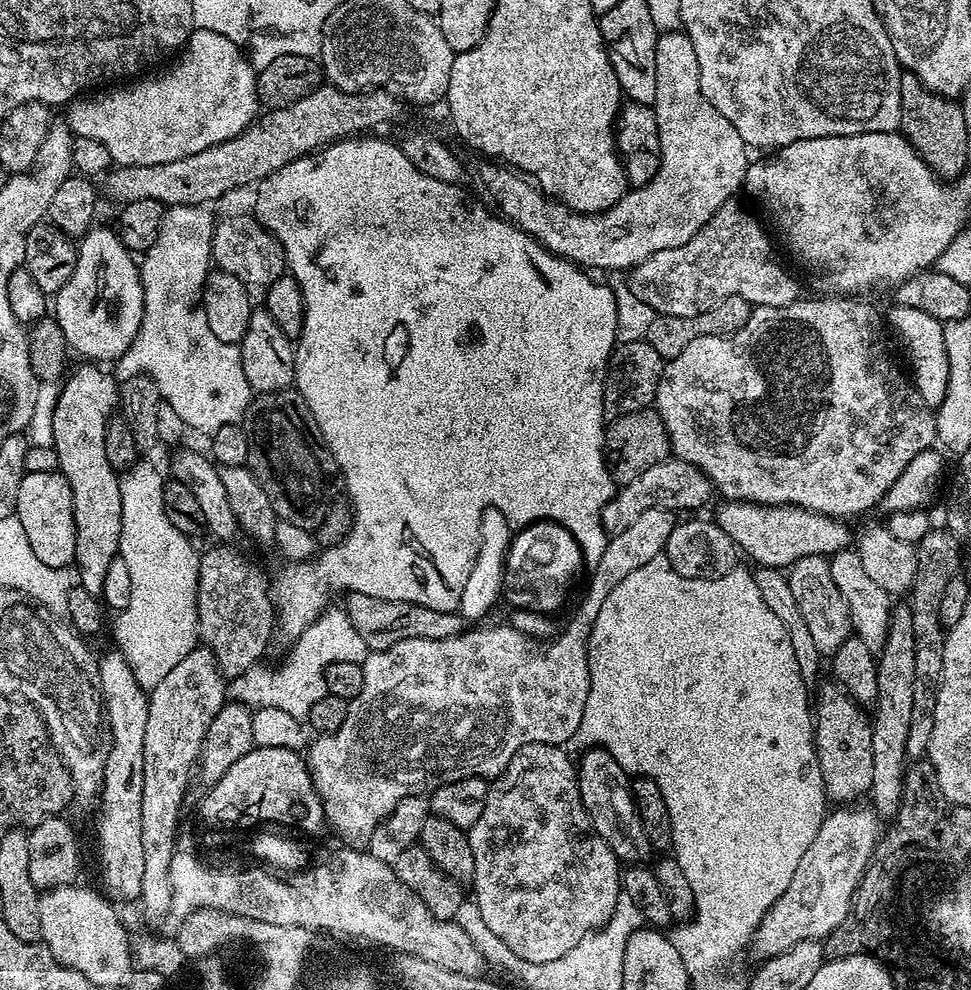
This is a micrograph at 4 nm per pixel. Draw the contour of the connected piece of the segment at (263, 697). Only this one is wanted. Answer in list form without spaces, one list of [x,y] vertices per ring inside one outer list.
[[[329,606],[319,613],[320,617],[308,623],[306,630],[302,630],[300,636],[295,637],[292,649],[288,652],[288,657],[281,662],[280,668],[264,668],[257,666],[246,670],[241,676],[233,676],[227,681],[227,695],[237,704],[245,704],[247,708],[258,709],[262,707],[274,707],[284,710],[290,714],[291,718],[301,722],[307,721],[310,714],[310,708],[314,706],[323,696],[329,695],[324,672],[331,663],[336,662],[354,662],[363,665],[364,659],[368,657],[370,649],[366,642],[362,642],[358,630],[354,630],[354,625],[350,618],[344,612],[343,607]]]

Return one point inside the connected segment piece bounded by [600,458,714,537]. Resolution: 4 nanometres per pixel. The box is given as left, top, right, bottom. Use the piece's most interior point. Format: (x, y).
(675, 485)

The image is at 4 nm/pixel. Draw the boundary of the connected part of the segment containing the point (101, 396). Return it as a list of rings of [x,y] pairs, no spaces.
[[[92,362],[81,363],[81,368],[76,368],[67,373],[66,379],[59,385],[60,397],[56,400],[56,405],[52,408],[52,440],[50,439],[51,447],[56,449],[58,454],[58,462],[60,463],[59,471],[66,478],[66,482],[70,482],[70,490],[72,491],[72,501],[74,502],[74,526],[76,527],[76,559],[75,567],[80,567],[79,587],[90,590],[90,594],[100,596],[104,591],[104,583],[106,582],[106,574],[110,570],[110,562],[118,559],[120,551],[120,535],[122,534],[122,490],[120,489],[120,476],[117,469],[113,467],[110,458],[106,454],[106,430],[108,429],[108,421],[112,419],[117,411],[120,402],[120,390],[118,380],[111,371],[103,372],[103,367],[97,366]]]

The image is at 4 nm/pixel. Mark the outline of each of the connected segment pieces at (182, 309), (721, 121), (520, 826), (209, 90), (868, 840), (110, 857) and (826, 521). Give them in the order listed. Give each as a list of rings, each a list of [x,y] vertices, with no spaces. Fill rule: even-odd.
[[[203,204],[165,207],[158,238],[139,261],[140,281],[144,291],[144,317],[140,333],[136,335],[126,354],[122,354],[114,364],[115,375],[121,381],[141,374],[150,377],[158,386],[162,400],[174,406],[175,413],[182,418],[186,428],[205,434],[222,430],[222,426],[227,424],[241,423],[254,395],[242,370],[239,347],[230,342],[222,342],[222,338],[218,338],[214,330],[210,330],[210,322],[206,322],[202,303],[204,284],[213,267],[212,230],[218,223],[218,216],[212,210]]]
[[[683,30],[659,33],[654,50],[654,66],[654,107],[660,131],[658,142],[662,146],[658,174],[654,174],[654,178],[650,178],[650,182],[646,182],[641,188],[632,188],[625,192],[624,197],[606,211],[573,212],[559,200],[544,195],[531,179],[525,178],[511,167],[490,162],[492,164],[484,164],[480,168],[480,180],[488,187],[493,200],[491,203],[498,209],[499,215],[505,220],[511,220],[523,232],[529,232],[542,247],[549,248],[556,256],[571,260],[585,270],[601,268],[607,274],[616,274],[621,270],[633,269],[636,264],[660,250],[682,246],[710,222],[710,218],[713,218],[724,203],[736,196],[736,191],[739,193],[743,189],[744,175],[750,163],[750,149],[738,130],[734,130],[734,126],[730,126],[730,122],[726,122],[726,118],[722,118],[722,114],[718,114],[718,110],[704,100],[702,86],[698,82],[698,58],[694,54],[694,42],[690,42]]]
[[[559,744],[522,746],[522,750],[518,750],[514,754],[514,758],[510,758],[508,769],[499,776],[494,787],[489,791],[486,802],[482,806],[482,814],[478,814],[478,822],[474,822],[474,826],[467,829],[470,854],[474,854],[474,870],[470,887],[476,891],[474,902],[482,914],[482,922],[486,922],[486,926],[491,932],[498,934],[498,938],[502,938],[502,942],[506,942],[506,946],[510,946],[510,950],[519,960],[535,964],[554,962],[554,958],[562,958],[566,954],[570,954],[570,950],[574,950],[574,946],[578,946],[578,942],[582,942],[582,938],[603,928],[604,923],[617,912],[619,904],[616,903],[622,900],[622,865],[610,850],[610,846],[606,846],[606,842],[602,842],[602,838],[598,838],[598,834],[592,829],[590,818],[582,806],[580,787],[576,781],[577,765],[564,751],[565,749]]]
[[[196,28],[188,35],[188,41],[174,62],[176,65],[161,76],[125,83],[128,84],[125,88],[116,88],[105,96],[84,94],[72,100],[67,105],[66,123],[73,137],[94,138],[94,142],[102,142],[102,146],[110,150],[113,165],[158,166],[162,162],[178,162],[178,158],[198,154],[198,150],[226,142],[246,130],[256,119],[261,107],[256,97],[257,69],[252,67],[252,61],[242,51],[241,45],[230,42],[230,38],[222,34],[214,34],[214,30]]]
[[[836,806],[825,815],[818,834],[814,834],[814,842],[806,846],[806,854],[802,854],[802,862],[798,862],[798,870],[794,870],[794,878],[790,878],[790,886],[786,886],[786,890],[782,890],[779,898],[766,909],[756,933],[751,938],[751,951],[756,951],[760,958],[782,954],[798,942],[823,942],[839,926],[842,918],[846,918],[852,908],[852,899],[856,897],[856,890],[860,887],[860,880],[872,859],[872,851],[876,848],[878,833],[881,831],[878,817],[871,807],[856,807],[860,806]]]
[[[111,650],[99,657],[100,685],[104,695],[104,706],[112,735],[110,754],[106,758],[104,784],[100,787],[98,805],[100,813],[96,816],[96,856],[100,859],[100,880],[104,883],[103,891],[113,901],[136,900],[142,890],[142,874],[145,873],[145,858],[142,851],[141,805],[143,790],[143,738],[146,731],[149,693],[134,678],[130,662],[118,650]]]
[[[724,500],[714,515],[714,523],[735,542],[737,549],[762,568],[787,569],[798,558],[831,557],[853,543],[854,532],[843,519],[811,512],[793,504],[751,504],[745,500]]]

